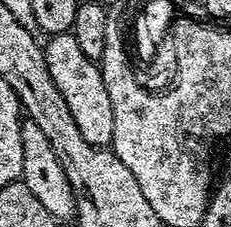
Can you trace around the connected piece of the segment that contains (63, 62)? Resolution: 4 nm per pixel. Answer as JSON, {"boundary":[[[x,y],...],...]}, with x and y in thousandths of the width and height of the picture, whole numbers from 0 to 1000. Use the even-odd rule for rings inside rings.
{"boundary":[[[307,145],[229,154],[203,185],[186,194],[199,304],[216,304],[216,339],[234,339],[234,374],[251,374],[251,410],[268,410],[320,515],[320,551],[338,551],[338,577],[390,621],[390,639],[468,648],[494,586],[494,480],[476,480],[476,410],[459,410],[459,357],[442,357],[420,264],[355,233]]]}

